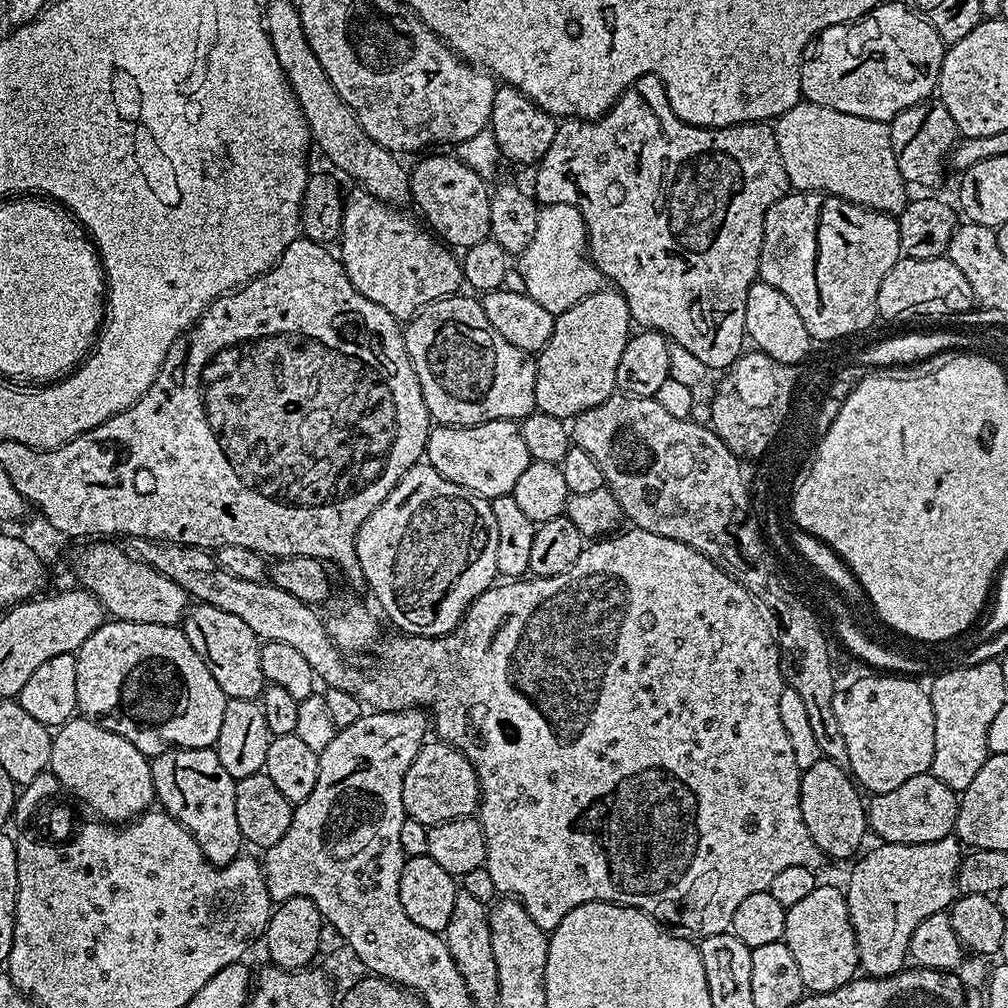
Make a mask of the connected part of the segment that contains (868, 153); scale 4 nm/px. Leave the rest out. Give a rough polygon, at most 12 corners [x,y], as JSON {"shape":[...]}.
{"shape":[[801,102],[774,124],[797,192],[898,214],[885,121]]}

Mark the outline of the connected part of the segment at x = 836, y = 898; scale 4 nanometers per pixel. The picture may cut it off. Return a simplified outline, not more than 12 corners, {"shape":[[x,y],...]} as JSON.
{"shape":[[821,883],[786,909],[809,993],[838,990],[860,968],[848,898]]}

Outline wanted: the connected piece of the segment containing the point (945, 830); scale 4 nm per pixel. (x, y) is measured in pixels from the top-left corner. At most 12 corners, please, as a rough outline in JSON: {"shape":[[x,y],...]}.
{"shape":[[928,772],[867,801],[886,844],[953,835],[957,793]]}

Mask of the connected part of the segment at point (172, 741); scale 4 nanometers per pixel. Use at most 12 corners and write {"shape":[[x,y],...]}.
{"shape":[[109,619],[76,707],[149,758],[215,745],[229,699],[183,627]]}

